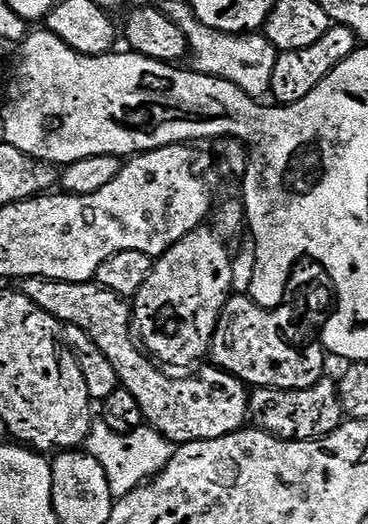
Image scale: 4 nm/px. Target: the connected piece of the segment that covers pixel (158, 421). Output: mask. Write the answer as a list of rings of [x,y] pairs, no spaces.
[[[31,279],[26,282],[26,285],[27,296],[33,298],[42,309],[49,311],[49,315],[53,315],[64,326],[81,327],[81,331],[85,331],[91,336],[93,343],[97,343],[97,347],[101,347],[101,351],[105,351],[105,359],[109,359],[109,363],[113,363],[113,371],[117,371],[120,386],[127,389],[129,395],[133,395],[133,399],[137,399],[137,403],[143,412],[143,420],[148,426],[156,429],[158,425],[167,425],[167,411],[181,411],[181,409],[193,407],[193,401],[187,399],[187,397],[191,397],[189,393],[193,393],[193,383],[184,383],[182,379],[170,381],[165,374],[159,373],[160,366],[140,348],[132,334],[132,338],[127,334],[129,331],[132,332],[133,329],[133,309],[126,300],[95,283],[78,285],[77,283],[65,283],[64,281]]]

